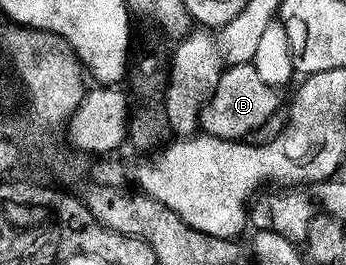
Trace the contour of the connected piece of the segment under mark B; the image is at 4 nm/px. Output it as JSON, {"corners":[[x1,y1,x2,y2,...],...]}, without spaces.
{"corners":[[253,65,225,66,217,86,199,111,200,129,202,126,205,129,202,131,211,138,244,139,256,132,272,114,278,113,277,94,276,89,259,80]]}

